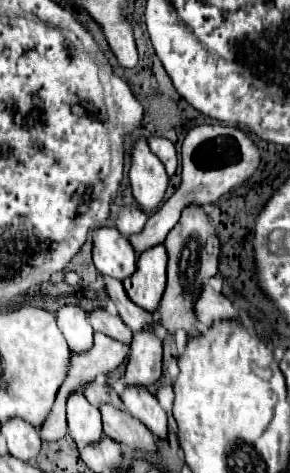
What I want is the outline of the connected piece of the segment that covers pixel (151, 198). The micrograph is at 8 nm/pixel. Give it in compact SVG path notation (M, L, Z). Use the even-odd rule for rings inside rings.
M145 138L135 140L131 146L129 180L133 186L133 196L143 210L159 206L165 196L169 176L161 160L149 150Z

